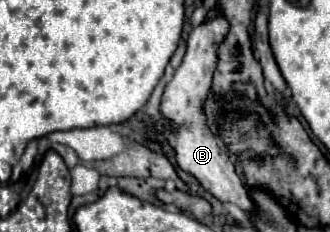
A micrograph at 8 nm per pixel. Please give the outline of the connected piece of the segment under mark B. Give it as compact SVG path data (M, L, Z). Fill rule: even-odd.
M223 16L213 18L209 22L203 22L201 26L191 30L191 34L187 38L187 52L183 56L183 62L175 70L171 82L163 90L161 114L173 126L171 132L177 138L175 158L177 158L179 168L189 172L191 176L195 176L197 182L207 192L211 192L217 200L233 202L241 210L251 212L253 210L253 202L249 198L249 190L243 184L243 180L239 178L239 174L235 170L235 164L231 162L227 150L223 148L223 144L209 130L207 114L203 110L207 94L209 94L209 88L211 88L213 70L217 66L217 42L221 42L221 38L225 38L227 32L229 32L229 22Z

